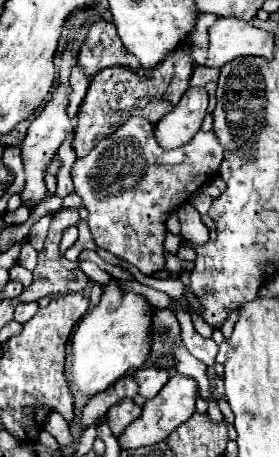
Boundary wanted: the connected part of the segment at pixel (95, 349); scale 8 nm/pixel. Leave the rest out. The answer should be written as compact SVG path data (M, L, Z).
M112 279L104 287L100 303L76 325L68 367L70 383L80 389L80 393L100 393L116 383L128 369L142 367L152 347L152 313L154 307L142 295L124 291L120 283Z

